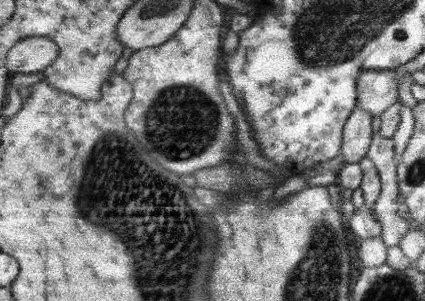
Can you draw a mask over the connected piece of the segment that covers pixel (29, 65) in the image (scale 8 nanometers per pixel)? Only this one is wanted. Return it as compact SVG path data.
M28 36L20 41L8 55L8 68L12 72L34 74L50 68L60 56L60 46L47 36Z

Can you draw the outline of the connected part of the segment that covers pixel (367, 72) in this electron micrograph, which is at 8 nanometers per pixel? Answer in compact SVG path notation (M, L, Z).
M364 69L356 81L357 104L370 111L372 118L381 115L399 100L399 84L394 70Z

